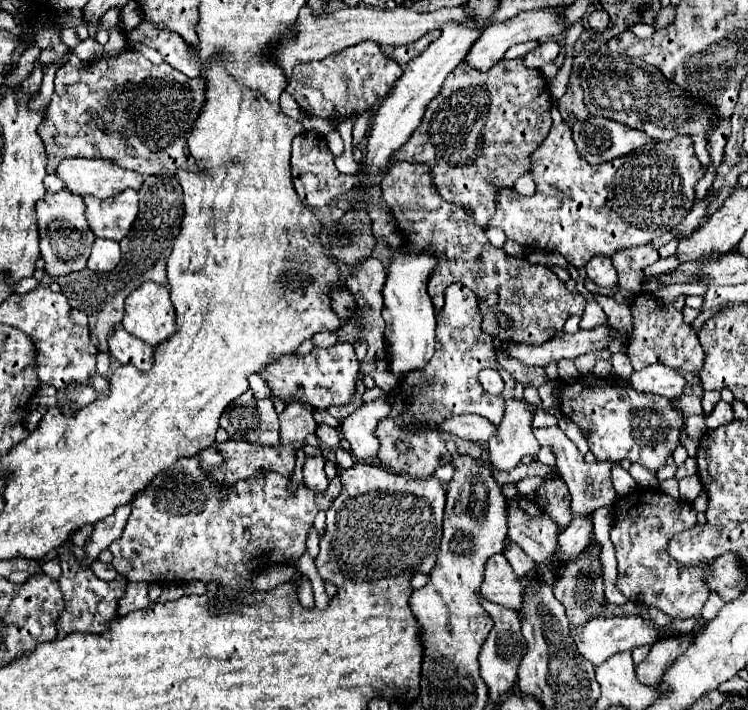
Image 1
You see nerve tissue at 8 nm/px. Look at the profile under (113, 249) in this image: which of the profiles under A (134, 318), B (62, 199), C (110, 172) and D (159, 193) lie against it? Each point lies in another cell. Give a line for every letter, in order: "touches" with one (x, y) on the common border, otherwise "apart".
A: apart
B: touches (89, 253)
C: apart
D: touches (110, 270)

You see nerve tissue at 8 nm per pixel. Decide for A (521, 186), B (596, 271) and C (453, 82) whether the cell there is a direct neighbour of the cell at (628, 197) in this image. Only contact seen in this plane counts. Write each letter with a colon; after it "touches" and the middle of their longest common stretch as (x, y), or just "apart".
A: touches (534, 187)
B: touches (596, 256)
C: touches (545, 135)

